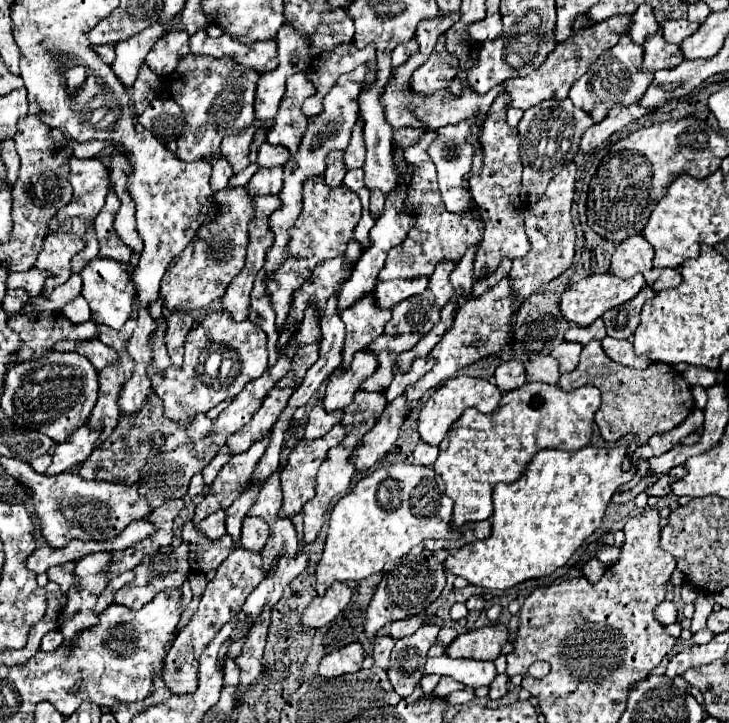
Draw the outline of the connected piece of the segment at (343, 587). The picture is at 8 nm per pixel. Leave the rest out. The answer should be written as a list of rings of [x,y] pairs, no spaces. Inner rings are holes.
[[[333,584],[325,596],[315,596],[313,602],[307,606],[307,610],[301,616],[301,624],[309,628],[323,628],[329,624],[349,602],[351,590],[347,584]]]

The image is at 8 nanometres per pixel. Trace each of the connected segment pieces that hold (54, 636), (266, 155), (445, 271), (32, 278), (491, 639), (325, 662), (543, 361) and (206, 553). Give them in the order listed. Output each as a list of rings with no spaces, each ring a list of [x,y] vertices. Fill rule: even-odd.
[[[53,630],[53,632],[49,632],[49,634],[43,638],[41,650],[43,650],[43,652],[51,652],[51,650],[59,648],[61,644],[63,644],[63,634],[61,634],[59,630]]]
[[[263,142],[259,146],[259,158],[257,164],[261,168],[275,168],[275,166],[283,166],[289,160],[289,152],[283,146],[273,146],[269,142]]]
[[[443,260],[437,264],[433,276],[429,278],[429,290],[435,294],[439,306],[445,306],[445,302],[449,302],[449,298],[455,292],[455,288],[451,286],[451,280],[449,280],[449,274],[453,272],[453,268],[455,268],[455,262]]]
[[[31,268],[27,272],[13,272],[7,278],[7,288],[25,288],[31,296],[41,296],[41,292],[45,290],[45,280],[49,276],[49,272],[41,272],[39,268]]]
[[[491,624],[479,630],[457,636],[449,648],[449,658],[471,658],[471,660],[495,660],[501,654],[503,644],[509,640],[507,624]]]
[[[359,642],[349,644],[341,650],[333,650],[333,654],[327,654],[319,664],[319,674],[323,678],[337,678],[341,674],[351,674],[361,670],[361,662],[365,658],[365,650]]]
[[[539,354],[525,366],[525,372],[527,372],[527,382],[545,382],[545,384],[559,382],[559,366],[553,356]]]
[[[192,521],[184,525],[184,541],[189,544],[189,562],[195,572],[209,572],[231,554],[231,538],[225,534],[219,540],[209,540],[197,532]]]

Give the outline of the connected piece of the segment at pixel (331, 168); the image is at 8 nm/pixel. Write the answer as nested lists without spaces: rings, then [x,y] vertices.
[[[335,150],[327,156],[327,170],[325,170],[325,182],[329,186],[339,186],[345,176],[345,164],[341,162],[341,150]]]

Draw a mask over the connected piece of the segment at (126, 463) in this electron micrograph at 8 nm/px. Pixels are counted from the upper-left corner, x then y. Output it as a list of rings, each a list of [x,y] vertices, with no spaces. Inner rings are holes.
[[[151,394],[147,404],[137,414],[121,414],[119,416],[117,430],[113,430],[113,434],[107,438],[105,444],[101,444],[99,448],[93,450],[93,454],[87,458],[85,464],[81,464],[79,476],[85,480],[107,480],[107,482],[135,484],[149,458],[153,458],[159,452],[171,452],[183,444],[197,442],[197,440],[205,438],[211,430],[213,430],[213,420],[207,418],[205,414],[201,414],[201,418],[197,418],[197,422],[193,422],[193,426],[189,430],[181,430],[181,426],[173,426],[173,422],[169,422],[165,418],[163,406],[161,406],[161,400],[157,398],[157,394]],[[155,432],[163,434],[163,438],[165,438],[163,448],[151,446],[151,436]]]

